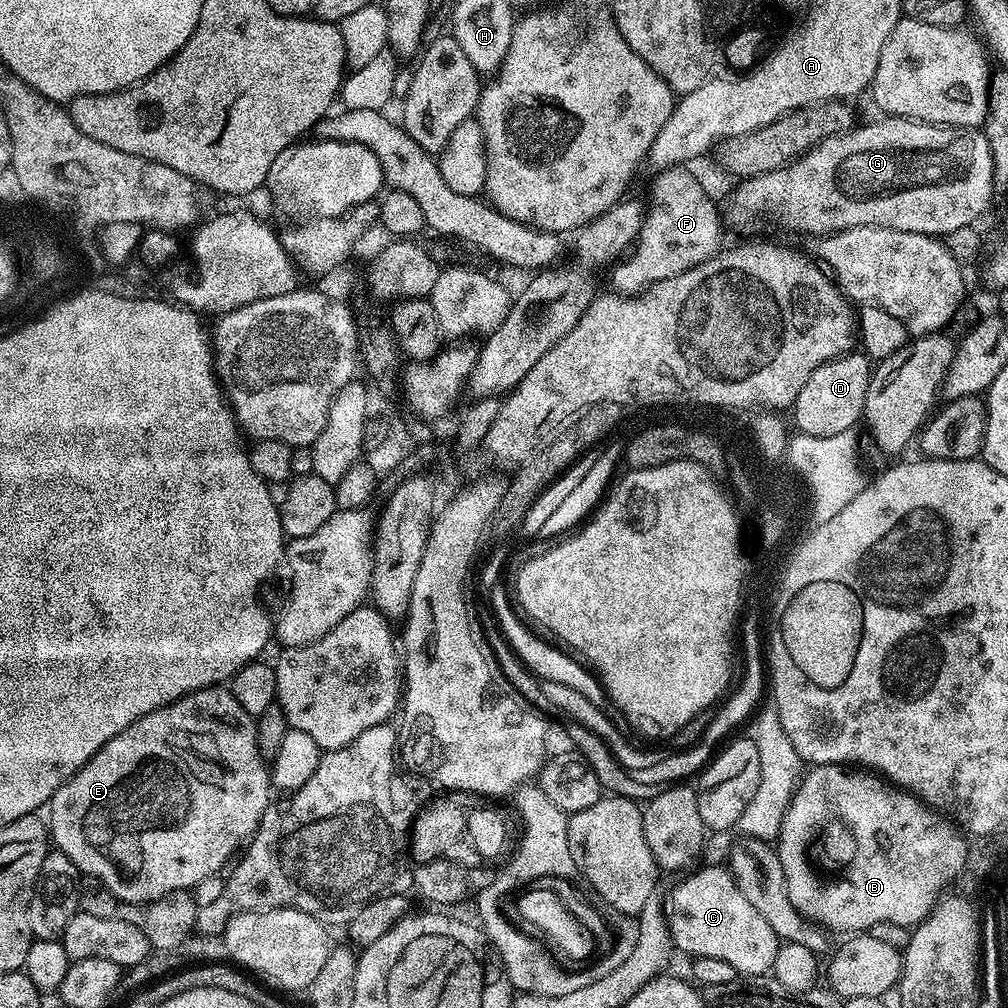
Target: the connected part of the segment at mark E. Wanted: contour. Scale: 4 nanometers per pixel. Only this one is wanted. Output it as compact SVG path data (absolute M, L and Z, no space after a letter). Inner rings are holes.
M213 686L192 692L188 696L182 696L173 704L167 704L138 718L133 724L126 726L126 730L122 730L122 734L110 738L110 742L106 742L106 746L102 746L102 750L98 750L98 754L90 757L53 794L46 808L46 813L48 812L46 823L55 851L66 854L66 858L70 858L70 862L74 862L77 873L93 876L95 880L102 881L119 900L125 900L131 904L149 904L152 900L161 900L171 892L195 889L195 884L210 879L228 859L231 861L256 833L256 827L260 824L262 814L268 809L270 803L268 791L271 788L274 788L274 784L270 779L269 765L266 763L264 755L258 750L255 719L250 714L246 714L246 710L242 710L242 706L238 706L238 702L234 702L231 691L227 687Z

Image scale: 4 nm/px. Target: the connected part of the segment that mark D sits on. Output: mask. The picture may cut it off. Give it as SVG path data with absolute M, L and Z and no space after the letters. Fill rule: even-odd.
M853 350L818 366L818 370L814 370L810 378L806 378L806 386L802 386L796 399L796 428L806 435L818 436L855 429L864 415L864 403L873 371L873 365L860 350Z

